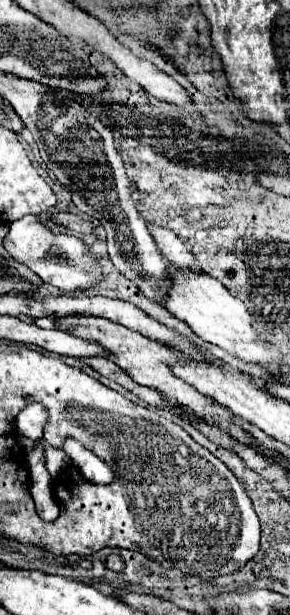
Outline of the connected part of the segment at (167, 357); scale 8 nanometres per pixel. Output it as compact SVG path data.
M68 314L68 316L50 316L54 320L54 328L56 330L66 330L82 340L88 340L88 342L94 342L98 344L100 348L104 348L108 354L110 354L110 360L120 366L134 382L142 384L142 386L148 386L152 390L158 390L160 394L164 394L170 402L178 402L182 406L186 406L188 410L196 412L196 414L204 414L204 418L208 418L208 422L220 422L220 430L228 432L232 438L236 440L246 440L246 444L250 444L252 440L248 438L248 434L242 434L244 430L240 430L238 426L228 426L228 410L218 406L214 400L208 400L206 396L202 396L200 392L196 392L192 386L188 386L184 380L176 378L172 374L172 366L174 362L178 360L174 356L174 352L160 344L160 342L154 342L146 336L142 336L140 332L134 332L134 330L128 330L126 326L122 324L116 324L116 322L110 322L106 318L98 318L98 316L84 316L84 314Z

